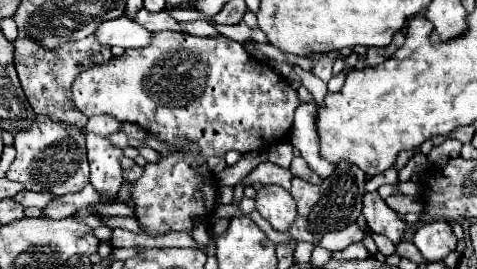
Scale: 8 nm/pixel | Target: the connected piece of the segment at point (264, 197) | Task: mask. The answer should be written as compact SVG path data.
M280 185L260 187L256 195L256 209L278 233L286 233L290 223L294 223L294 219L298 217L292 195Z

